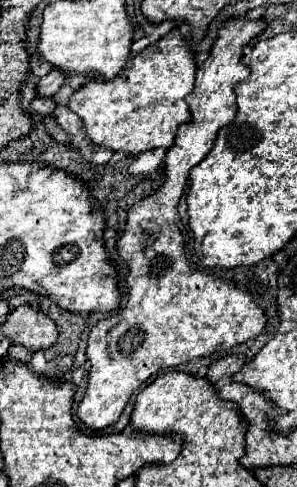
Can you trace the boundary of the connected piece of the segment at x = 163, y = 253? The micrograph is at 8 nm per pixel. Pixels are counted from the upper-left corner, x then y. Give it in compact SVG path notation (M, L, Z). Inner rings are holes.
M234 16L220 26L210 56L198 66L196 86L186 98L192 122L180 126L174 146L166 152L164 184L128 210L126 232L118 240L118 254L130 266L126 278L130 296L124 310L114 318L100 320L88 338L86 353L92 368L86 394L78 406L78 418L92 430L114 424L130 396L160 370L230 350L264 330L266 316L244 288L226 278L190 268L176 206L190 168L210 152L218 130L234 120L234 86L250 74L250 68L240 60L242 48L266 28L268 22L264 18L248 20L246 16Z

